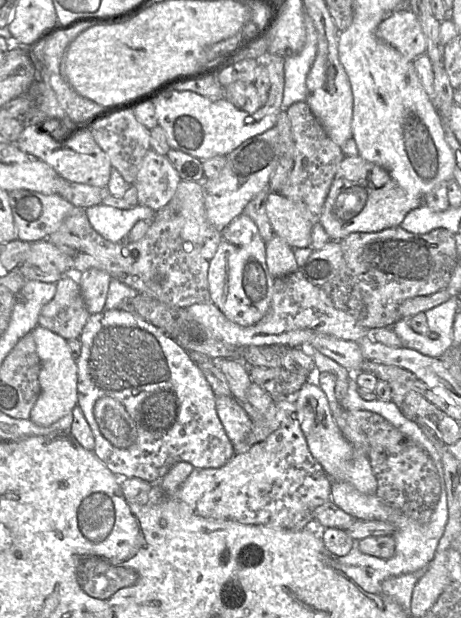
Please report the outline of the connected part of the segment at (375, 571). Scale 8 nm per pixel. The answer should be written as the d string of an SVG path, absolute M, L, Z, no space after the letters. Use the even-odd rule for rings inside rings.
M409 518L400 519L397 529L395 529L395 532L392 535L395 540L395 552L392 557L379 558L364 554L357 546L359 541L354 541L354 545L351 551L347 555L338 557L337 559L339 563L343 565L370 569L368 570L368 574L372 577L373 580L376 580L381 584L387 578L412 573L428 566L436 554L438 543L442 538L444 531L445 528L443 526L442 532L437 540L435 539L434 542L429 542L430 540L422 539L424 538L423 524Z

